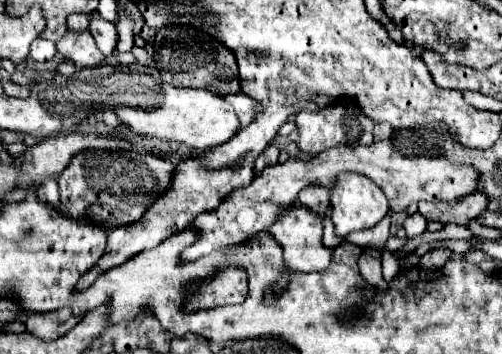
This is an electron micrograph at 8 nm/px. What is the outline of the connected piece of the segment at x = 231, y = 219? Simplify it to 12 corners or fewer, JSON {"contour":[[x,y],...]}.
{"contour":[[392,141],[346,145],[264,169],[188,227],[182,259],[268,231],[308,185],[350,171],[392,211],[480,187],[470,165],[402,155]]}

